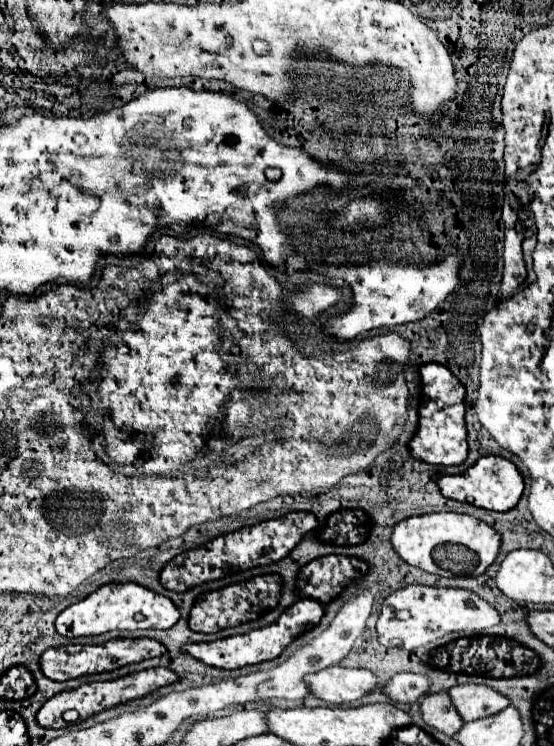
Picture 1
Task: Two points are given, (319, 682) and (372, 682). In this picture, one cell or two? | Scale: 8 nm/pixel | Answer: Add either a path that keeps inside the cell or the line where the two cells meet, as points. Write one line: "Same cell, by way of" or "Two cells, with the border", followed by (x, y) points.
Same cell, by way of (345, 682)

